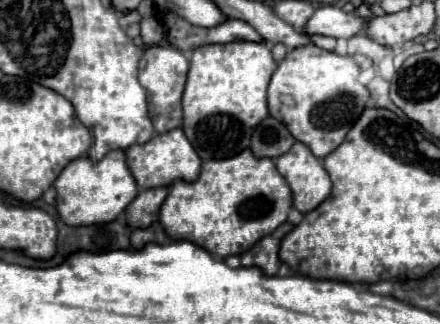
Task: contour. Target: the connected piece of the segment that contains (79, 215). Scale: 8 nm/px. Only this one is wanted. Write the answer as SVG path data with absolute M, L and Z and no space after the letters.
M110 151L100 161L90 161L88 157L74 159L64 167L64 171L54 181L58 215L66 225L100 225L114 221L128 203L138 195L134 177L128 171L124 151Z

